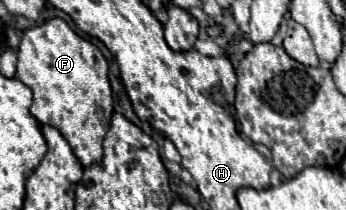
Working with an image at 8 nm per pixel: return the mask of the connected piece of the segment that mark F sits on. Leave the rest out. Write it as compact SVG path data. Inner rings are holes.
M49 19L43 25L23 33L17 55L17 79L33 91L31 115L41 125L55 127L67 139L83 167L99 163L99 159L103 159L103 137L111 125L113 115L113 93L107 79L107 61L103 53L91 41L83 41L63 19Z

